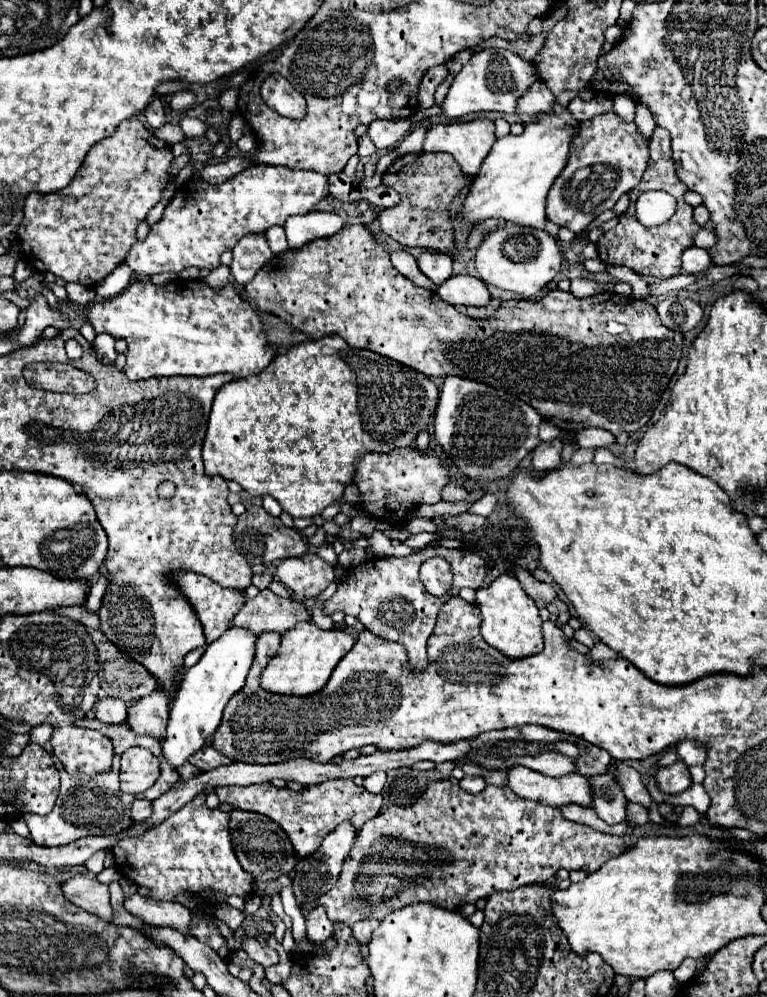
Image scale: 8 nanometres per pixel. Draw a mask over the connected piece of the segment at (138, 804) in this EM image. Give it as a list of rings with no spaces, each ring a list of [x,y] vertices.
[[[136,799],[132,803],[132,821],[140,821],[142,819],[148,819],[150,817],[150,801],[146,799]]]

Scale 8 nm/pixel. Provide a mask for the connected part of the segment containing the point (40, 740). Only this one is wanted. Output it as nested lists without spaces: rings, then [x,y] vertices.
[[[38,725],[36,729],[32,729],[30,733],[30,741],[32,743],[38,743],[38,745],[46,745],[50,743],[50,735],[52,735],[52,727],[46,727],[46,725]]]

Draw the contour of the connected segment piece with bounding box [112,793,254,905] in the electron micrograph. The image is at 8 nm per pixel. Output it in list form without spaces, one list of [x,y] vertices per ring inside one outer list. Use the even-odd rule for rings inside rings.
[[[206,793],[196,795],[190,803],[186,803],[186,807],[170,815],[158,827],[152,827],[146,835],[140,835],[138,839],[122,839],[122,843],[114,845],[112,853],[114,863],[122,871],[122,875],[126,875],[140,887],[146,887],[150,891],[148,897],[158,901],[174,901],[184,893],[200,893],[208,903],[216,905],[218,901],[214,893],[222,893],[226,897],[238,895],[242,899],[248,899],[254,893],[254,877],[240,867],[238,857],[232,849],[228,831],[228,813],[220,809],[210,809],[206,805]]]

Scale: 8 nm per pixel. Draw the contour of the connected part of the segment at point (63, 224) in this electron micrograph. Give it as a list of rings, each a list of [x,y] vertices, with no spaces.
[[[138,117],[122,121],[110,137],[98,141],[88,151],[82,167],[68,187],[48,195],[26,195],[22,225],[18,225],[18,241],[30,269],[50,271],[66,283],[78,283],[84,287],[100,283],[110,271],[114,271],[114,267],[124,263],[126,253],[136,243],[138,221],[146,219],[148,211],[162,199],[170,185],[172,163],[172,149],[164,147],[164,141],[158,139],[150,127],[146,127]]]

